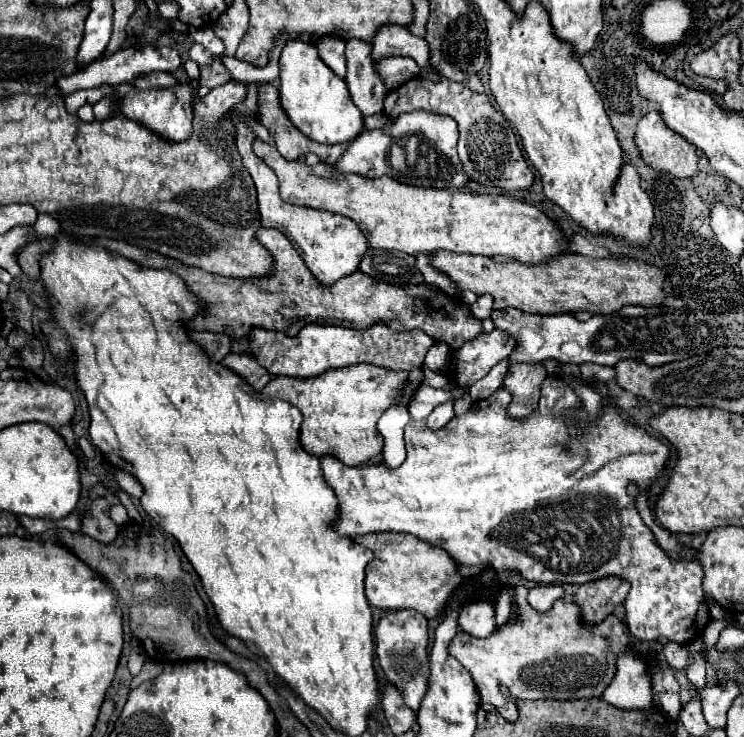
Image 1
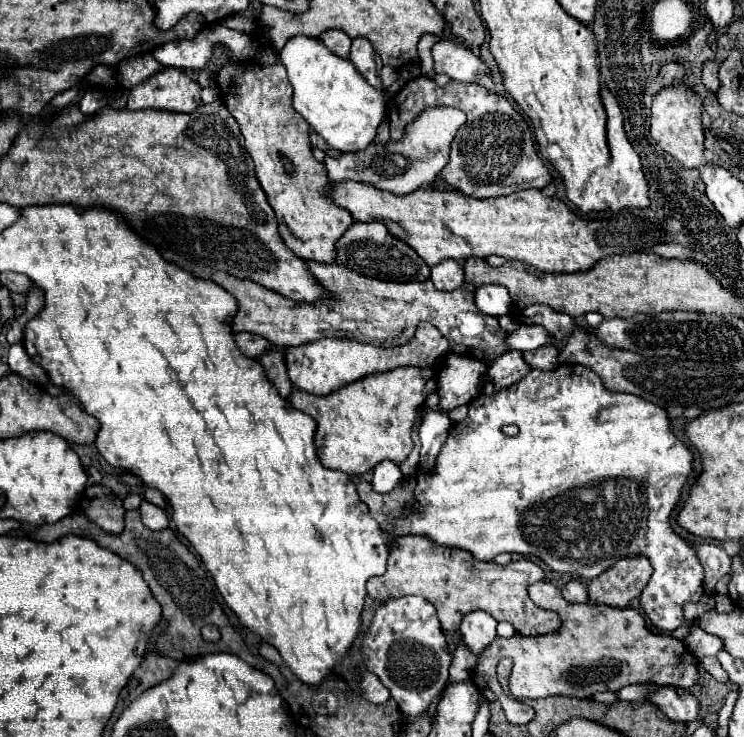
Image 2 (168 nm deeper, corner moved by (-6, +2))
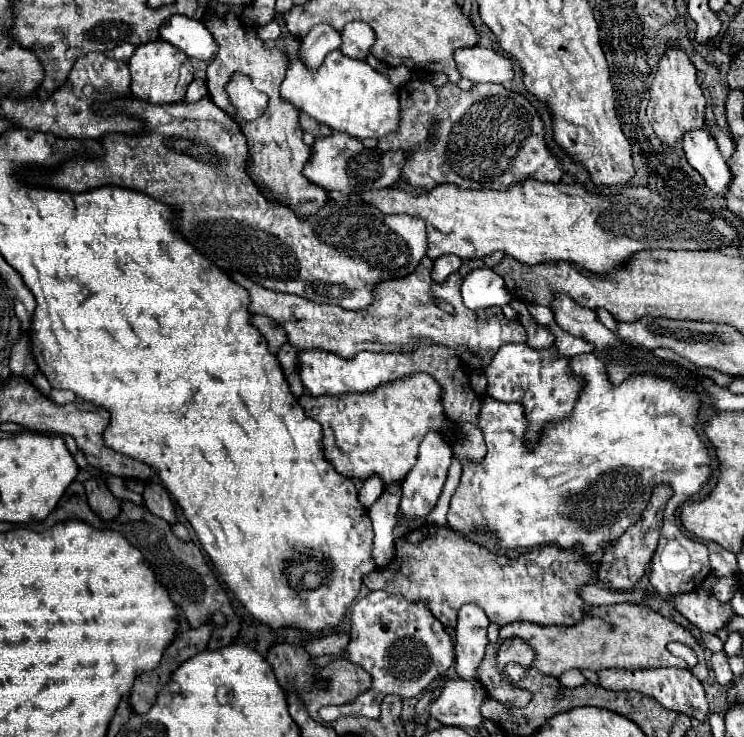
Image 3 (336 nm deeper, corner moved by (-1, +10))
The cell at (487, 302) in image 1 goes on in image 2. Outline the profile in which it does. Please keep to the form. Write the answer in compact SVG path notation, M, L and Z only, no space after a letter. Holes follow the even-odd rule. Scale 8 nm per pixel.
M481 285L475 291L475 305L483 315L501 317L513 311L509 291L503 285Z

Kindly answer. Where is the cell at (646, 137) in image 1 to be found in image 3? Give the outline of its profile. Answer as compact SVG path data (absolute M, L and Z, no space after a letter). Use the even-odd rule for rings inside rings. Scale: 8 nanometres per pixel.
M668 49L658 63L658 71L650 87L650 101L648 101L650 125L654 127L662 143L674 147L676 143L682 141L686 133L704 127L704 109L706 109L706 97L698 87L696 69L692 61L688 59L686 53Z

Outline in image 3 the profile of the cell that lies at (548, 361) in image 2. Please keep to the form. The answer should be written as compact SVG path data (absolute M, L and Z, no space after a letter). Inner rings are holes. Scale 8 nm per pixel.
M516 299L510 303L510 307L516 309L516 313L518 313L518 321L524 325L524 329L526 329L526 333L528 333L526 345L530 345L532 349L550 349L552 343L554 343L554 335L552 335L548 329L538 327L538 325L534 323L534 319L530 317L528 307L526 307L524 303L516 301Z

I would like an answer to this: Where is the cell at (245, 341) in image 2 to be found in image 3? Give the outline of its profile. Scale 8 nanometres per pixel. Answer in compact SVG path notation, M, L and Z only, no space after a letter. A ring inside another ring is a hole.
M252 315L252 325L264 335L264 339L268 341L268 349L270 353L276 353L280 349L282 343L286 343L286 333L278 327L276 321L270 321L270 317L264 315Z

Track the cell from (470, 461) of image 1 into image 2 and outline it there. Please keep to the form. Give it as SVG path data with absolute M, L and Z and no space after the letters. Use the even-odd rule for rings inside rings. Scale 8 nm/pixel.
M559 365L555 371L541 371L533 369L519 385L511 389L503 389L503 393L495 395L479 395L475 401L469 403L469 415L465 421L455 423L455 427L449 431L447 445L443 447L443 453L439 453L439 461L433 469L433 473L415 473L411 479L401 481L391 493L373 493L371 483L353 477L357 483L357 493L363 503L367 503L371 517L381 525L383 531L395 533L395 535L427 535L439 545L465 549L473 553L477 561L493 561L499 553L515 553L515 555L531 555L541 561L545 561L553 571L559 573L577 573L581 579L591 581L599 573L607 571L619 557L627 555L645 555L649 557L653 565L653 577L649 579L643 595L639 597L641 609L647 615L647 619L663 633L675 631L683 623L683 603L687 601L699 601L703 595L703 565L697 557L697 553L691 549L691 545L679 537L671 529L671 513L677 507L681 499L681 489L685 487L689 473L693 471L693 453L689 447L675 437L671 429L671 421L667 417L667 411L655 403L649 403L637 395L631 393L611 393L603 387L599 375L583 365ZM503 425L517 425L519 435L517 437L505 437L501 433Z

